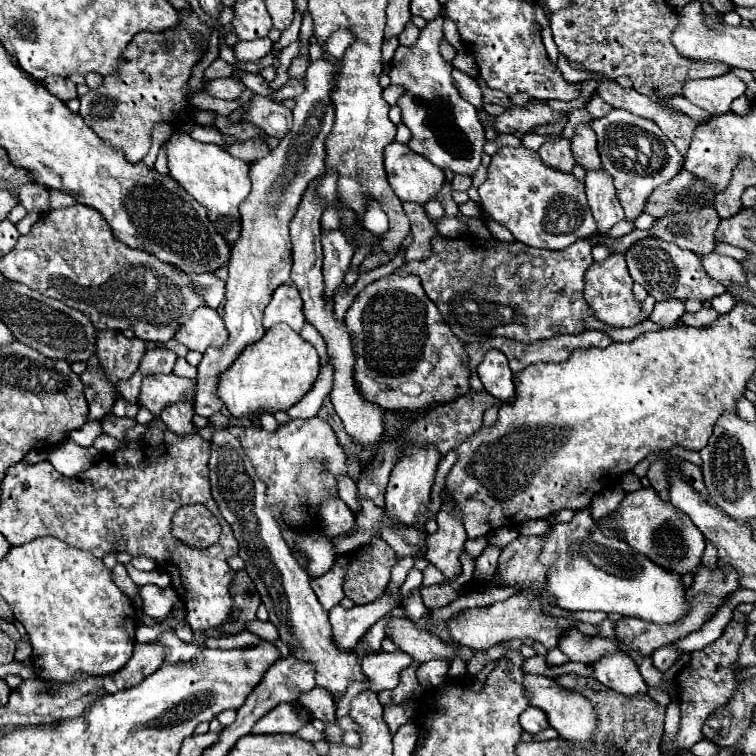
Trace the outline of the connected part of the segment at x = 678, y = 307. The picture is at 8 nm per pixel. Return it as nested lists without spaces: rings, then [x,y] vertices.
[[[662,300],[662,302],[656,302],[652,314],[650,314],[650,320],[654,320],[656,324],[662,324],[664,328],[672,326],[676,320],[682,318],[684,314],[684,302],[682,300]]]

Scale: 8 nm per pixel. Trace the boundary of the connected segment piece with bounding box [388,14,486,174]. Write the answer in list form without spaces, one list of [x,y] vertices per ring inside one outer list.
[[[440,14],[422,28],[414,46],[398,46],[390,62],[388,76],[392,84],[406,88],[398,98],[398,106],[402,110],[402,122],[412,132],[408,146],[440,168],[448,168],[454,174],[472,174],[480,166],[480,156],[486,142],[484,126],[480,124],[478,110],[456,90],[452,64],[448,64],[438,50],[444,40],[442,26],[444,16]]]

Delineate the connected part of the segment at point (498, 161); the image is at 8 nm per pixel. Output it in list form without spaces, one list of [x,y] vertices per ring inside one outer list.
[[[500,148],[488,166],[488,178],[478,188],[484,212],[506,226],[514,238],[532,248],[564,250],[580,238],[590,238],[598,232],[596,220],[586,200],[584,182],[572,172],[562,172],[546,166],[536,150],[530,148]]]

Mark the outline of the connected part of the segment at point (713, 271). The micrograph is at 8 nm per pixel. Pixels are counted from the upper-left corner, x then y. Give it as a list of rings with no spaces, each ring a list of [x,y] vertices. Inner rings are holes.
[[[716,252],[702,256],[704,270],[710,278],[718,280],[720,284],[728,286],[728,282],[740,282],[740,286],[746,286],[746,276],[742,270],[742,264],[730,256],[722,256]]]

